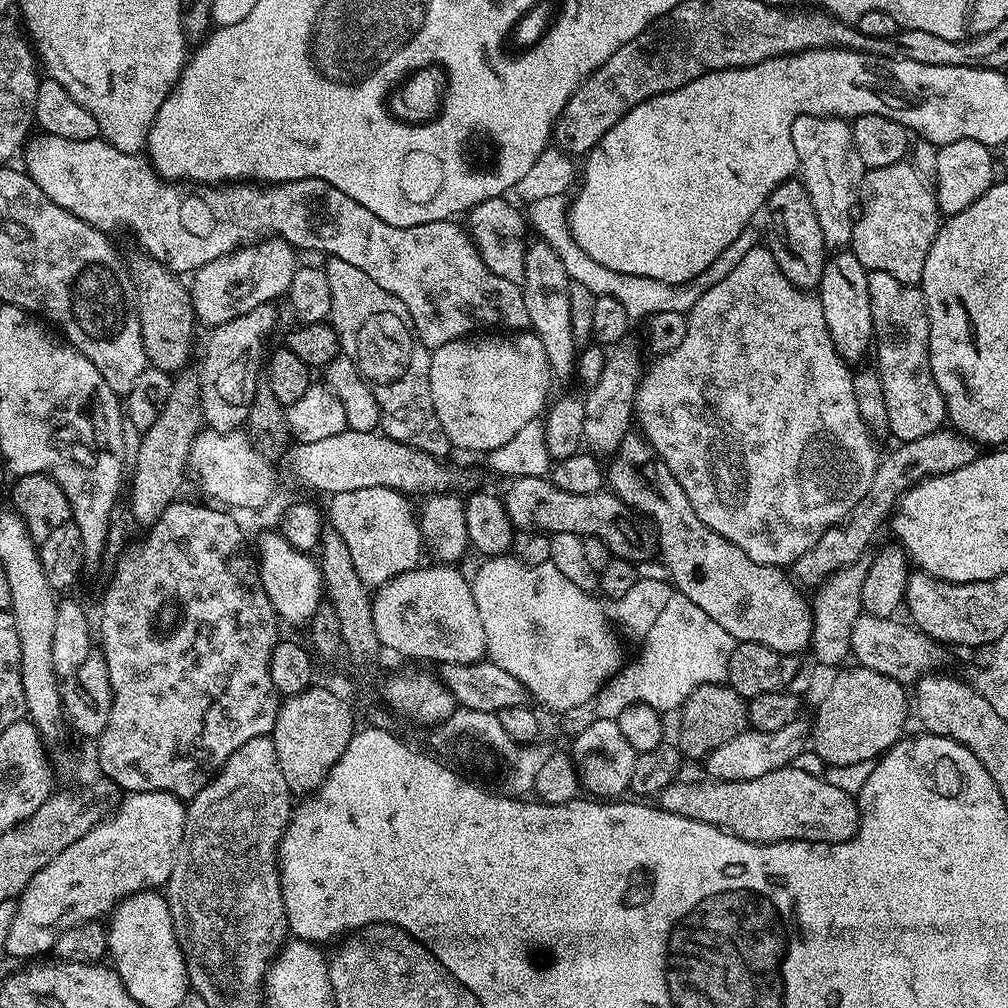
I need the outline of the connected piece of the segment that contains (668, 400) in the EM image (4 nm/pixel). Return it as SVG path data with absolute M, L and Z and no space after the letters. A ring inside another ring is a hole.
M757 246L752 248L742 262L730 271L730 274L723 278L722 282L718 282L716 286L711 286L702 294L702 298L694 303L686 315L686 338L682 338L682 342L672 352L665 352L655 357L656 361L652 365L647 365L646 371L643 373L639 386L636 387L636 402L634 405L634 420L638 425L639 431L645 440L652 445L652 449L656 451L662 463L670 470L670 474L674 474L674 478L682 486L682 490L686 490L686 498L690 498L690 506L694 506L694 514L698 514L698 518L710 530L714 530L722 538L726 538L730 542L734 542L734 546L738 546L738 550L742 550L742 554L746 554L746 558L754 558L756 564L770 564L773 566L790 566L798 558L802 558L802 554L806 554L810 550L810 546L814 546L814 542L818 542L818 538L822 538L822 534L830 526L839 524L845 520L850 514L850 510L854 510L854 506L858 506L858 502L862 498L862 494L866 494L866 490L870 490L870 482L874 482L874 474L876 467L879 466L882 459L881 453L876 453L877 441L874 439L874 433L868 429L866 422L862 418L862 414L858 414L858 402L854 399L854 382L852 381L853 369L850 367L849 361L843 360L838 354L838 350L834 346L834 342L830 338L830 330L826 326L826 314L822 314L822 306L819 299L811 291L794 286L794 282L790 282L790 278L786 278L786 274L782 274L782 270L778 270L778 262L774 262L774 254L770 254L767 246Z

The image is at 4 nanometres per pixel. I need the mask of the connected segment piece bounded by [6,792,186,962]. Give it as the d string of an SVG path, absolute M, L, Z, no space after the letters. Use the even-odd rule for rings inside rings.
M128 792L124 797L111 814L82 834L78 842L70 842L70 846L66 846L58 858L46 862L46 866L42 866L42 870L30 878L26 890L18 898L14 922L7 938L6 953L9 957L17 956L20 962L43 957L40 956L43 952L56 948L57 938L66 930L107 917L120 901L135 892L156 890L167 885L184 833L185 801L174 792Z

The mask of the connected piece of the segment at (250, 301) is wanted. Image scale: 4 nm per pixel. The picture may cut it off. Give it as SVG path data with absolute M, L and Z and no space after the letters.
M264 238L259 242L246 244L242 248L230 253L229 256L218 258L214 262L206 262L206 266L196 269L190 276L190 291L192 294L192 311L195 319L208 324L209 329L219 327L220 324L230 322L242 312L254 310L254 306L272 304L276 299L283 297L291 286L291 279L298 267L297 249L279 238Z

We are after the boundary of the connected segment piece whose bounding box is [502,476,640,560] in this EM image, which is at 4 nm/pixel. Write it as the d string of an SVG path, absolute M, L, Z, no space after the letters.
M539 476L538 478L515 478L508 488L508 493L503 493L502 499L504 509L508 511L508 520L512 523L513 529L530 528L541 534L551 534L558 531L576 534L581 537L597 536L606 542L606 546L612 552L613 557L621 560L632 560L632 544L640 540L640 528L635 524L633 513L629 505L619 500L621 497L615 491L601 490L594 494L566 494L566 490L558 490L552 484L551 479Z

